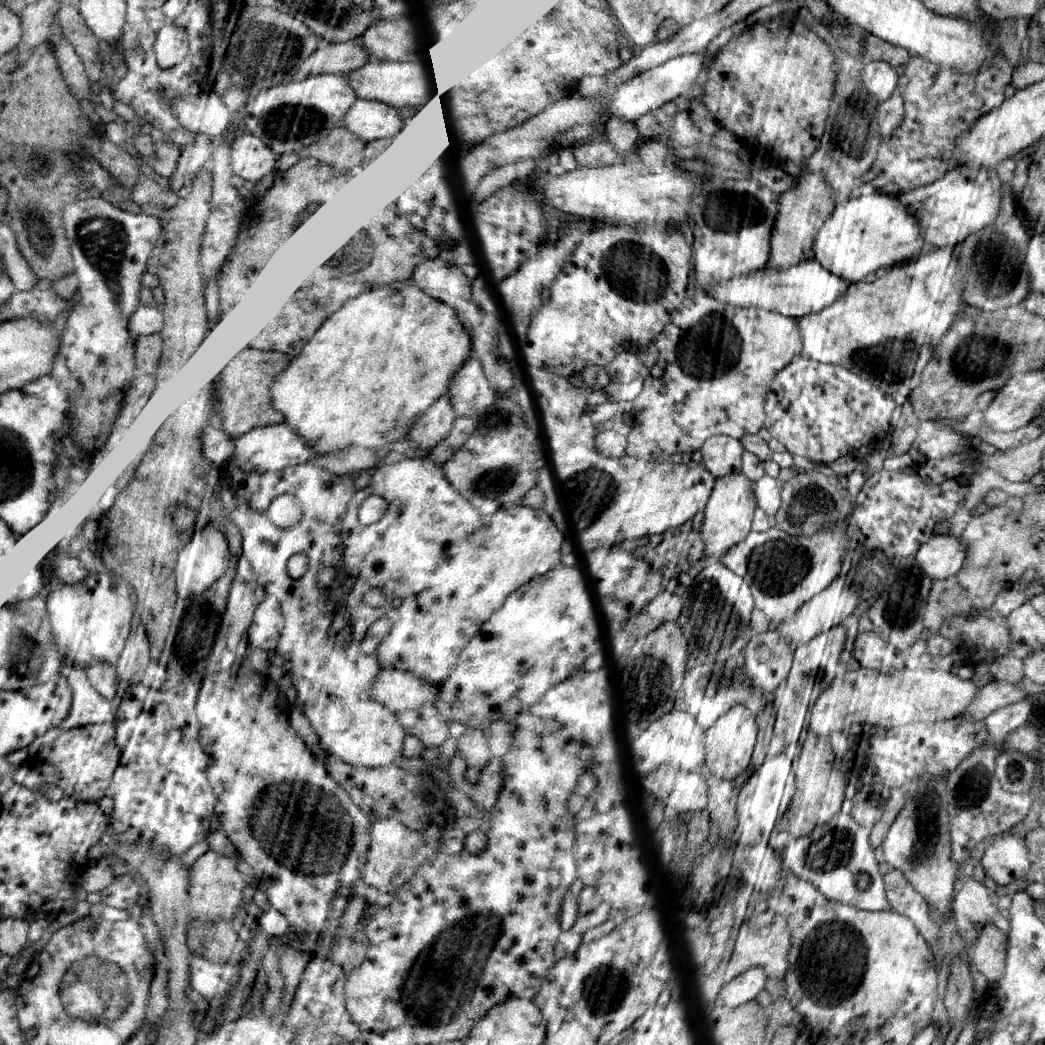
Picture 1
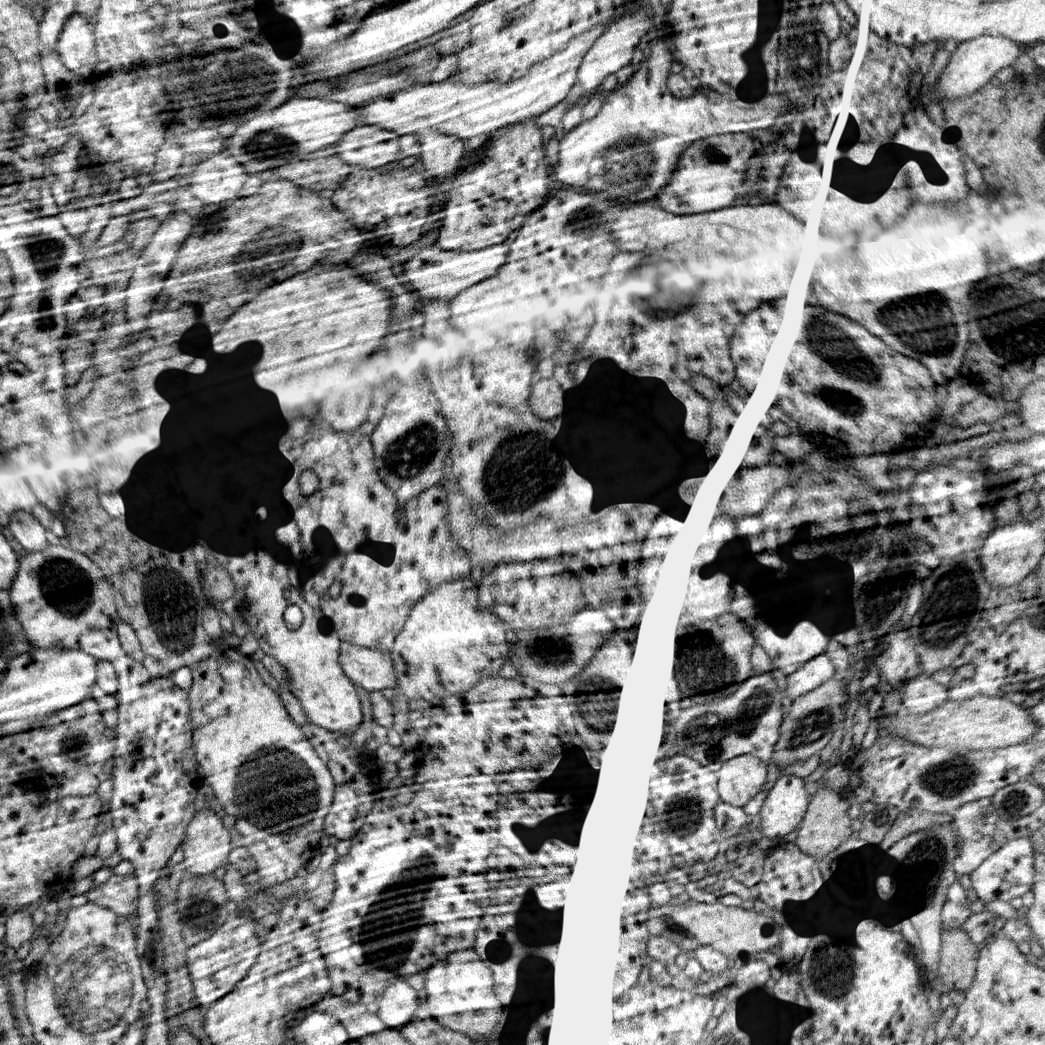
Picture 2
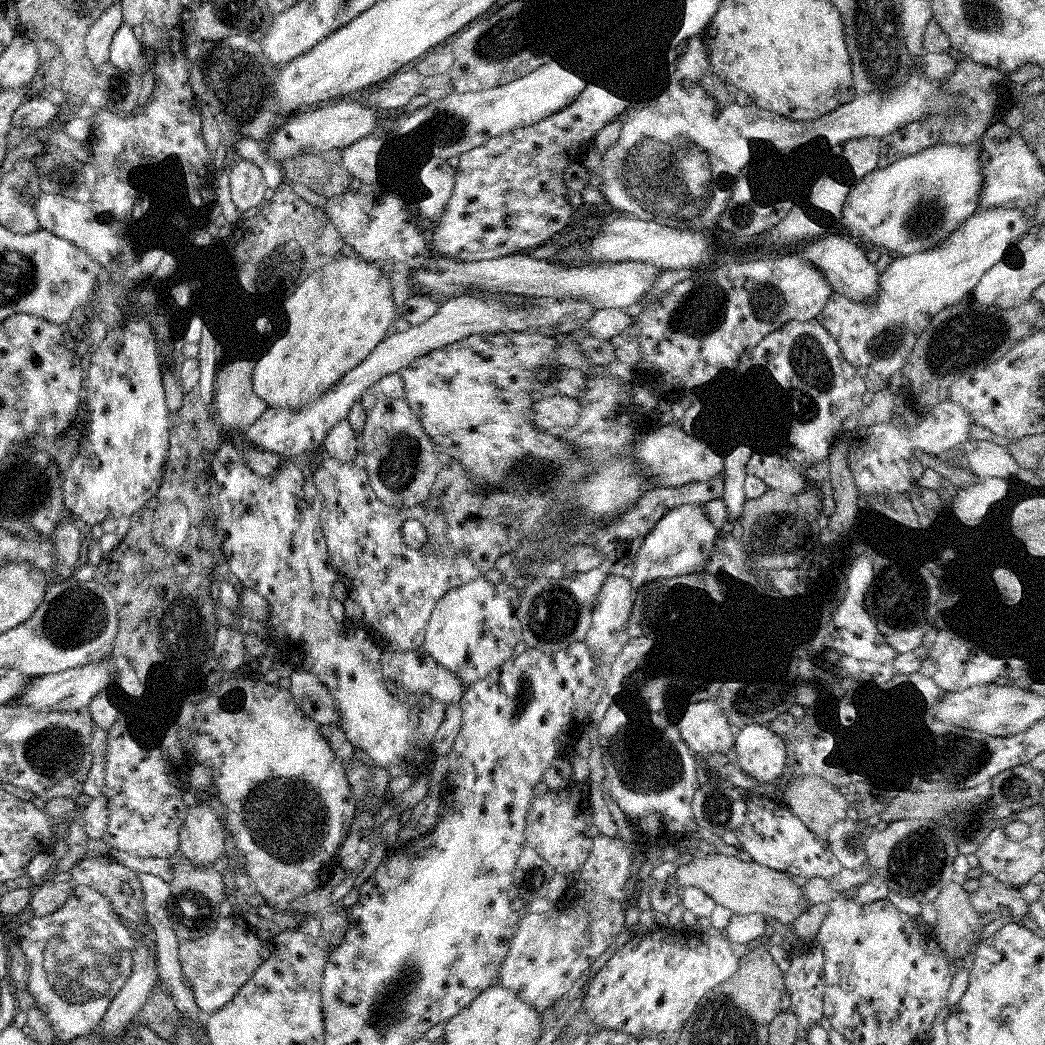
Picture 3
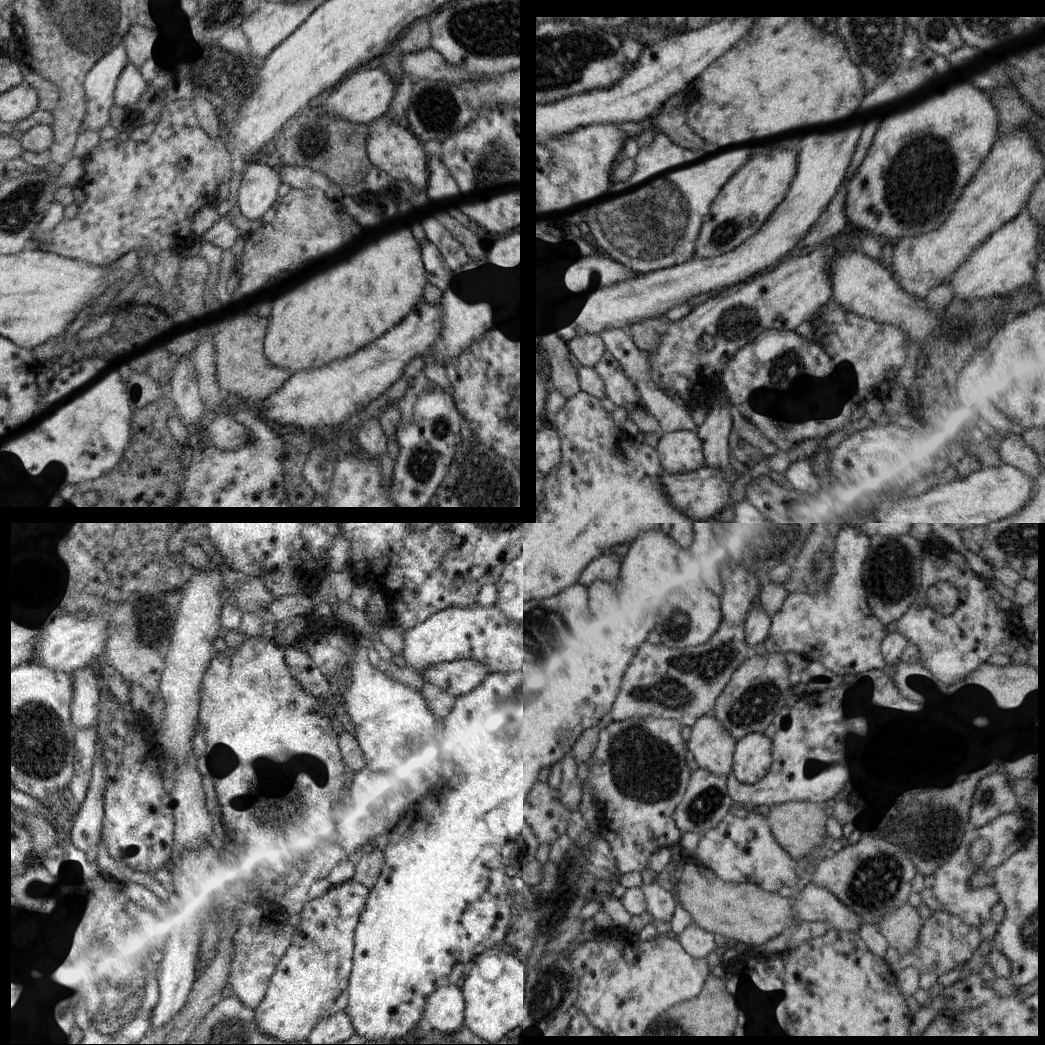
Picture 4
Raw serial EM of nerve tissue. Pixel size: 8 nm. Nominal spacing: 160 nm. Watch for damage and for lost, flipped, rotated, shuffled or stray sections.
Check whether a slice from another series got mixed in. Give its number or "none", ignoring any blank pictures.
none

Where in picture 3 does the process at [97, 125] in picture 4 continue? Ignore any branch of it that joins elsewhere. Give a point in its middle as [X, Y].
[99, 42]

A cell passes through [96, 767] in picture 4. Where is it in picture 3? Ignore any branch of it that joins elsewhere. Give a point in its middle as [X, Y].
[95, 815]

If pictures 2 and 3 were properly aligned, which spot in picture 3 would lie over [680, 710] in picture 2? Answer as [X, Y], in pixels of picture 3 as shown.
[636, 646]

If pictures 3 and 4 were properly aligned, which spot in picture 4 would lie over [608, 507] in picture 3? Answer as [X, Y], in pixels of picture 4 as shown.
[594, 523]

